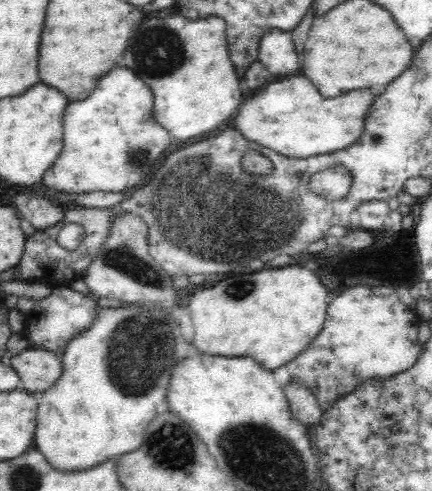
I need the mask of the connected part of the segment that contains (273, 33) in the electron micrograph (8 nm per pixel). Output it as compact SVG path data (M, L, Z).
M270 29L265 32L259 42L258 60L270 75L292 75L301 69L291 31Z

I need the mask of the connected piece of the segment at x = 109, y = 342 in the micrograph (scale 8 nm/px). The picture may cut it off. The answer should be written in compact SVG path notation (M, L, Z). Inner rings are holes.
M140 304L100 307L89 329L68 342L61 358L62 374L43 392L37 408L33 446L50 465L60 471L85 471L108 459L117 462L121 455L136 450L143 443L146 428L165 406L174 366L186 358L187 344L179 324L176 321L172 326L168 324L170 316L160 307Z

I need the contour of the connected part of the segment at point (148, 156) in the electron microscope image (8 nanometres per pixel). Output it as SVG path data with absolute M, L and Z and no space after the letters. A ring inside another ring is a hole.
M114 68L106 74L92 94L80 102L69 102L62 118L63 149L49 169L45 170L41 183L47 190L75 195L94 191L130 193L142 186L150 174L160 166L160 156L172 149L170 134L154 119L152 90L130 68Z

